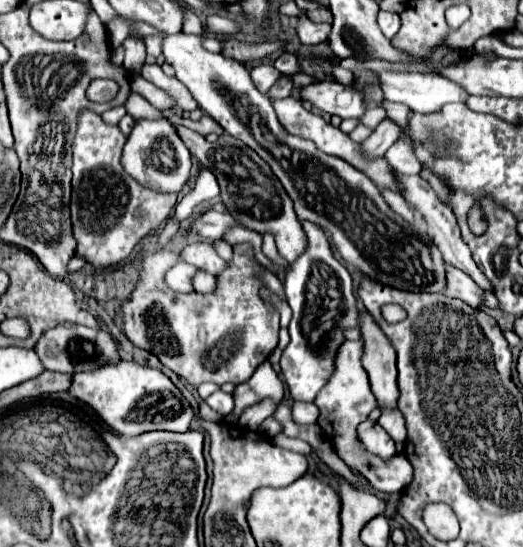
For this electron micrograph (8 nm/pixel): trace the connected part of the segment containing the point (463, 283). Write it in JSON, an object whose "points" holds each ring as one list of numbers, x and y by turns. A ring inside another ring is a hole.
{"points":[[445,263,445,271,447,271,447,283,445,283,443,295,461,299,471,307,479,307,479,303,481,303,479,297,481,297,483,289,469,275,465,275,465,271,461,271,449,263]]}

